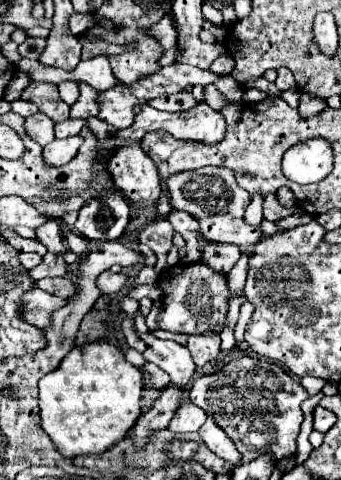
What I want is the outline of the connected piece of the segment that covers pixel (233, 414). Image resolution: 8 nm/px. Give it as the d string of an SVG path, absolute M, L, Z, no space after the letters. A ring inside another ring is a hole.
M238 351L218 373L196 379L188 397L212 415L214 421L228 433L242 453L244 463L262 453L272 453L274 459L282 459L296 451L296 437L304 419L300 403L308 399L308 391L280 365ZM252 433L260 433L260 441L252 441Z

